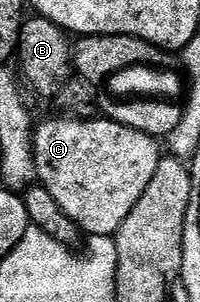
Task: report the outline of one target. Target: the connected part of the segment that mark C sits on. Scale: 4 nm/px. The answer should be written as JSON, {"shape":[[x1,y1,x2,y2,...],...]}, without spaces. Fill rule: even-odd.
{"shape":[[57,118,46,120,33,129,34,136,34,174,37,183,48,190,56,200,56,206,87,237,114,236,120,230,124,218,132,214,132,206,140,202,140,194,148,190,152,174,160,159,159,141,140,130,120,124,116,120,95,118,93,120,75,120]]}

